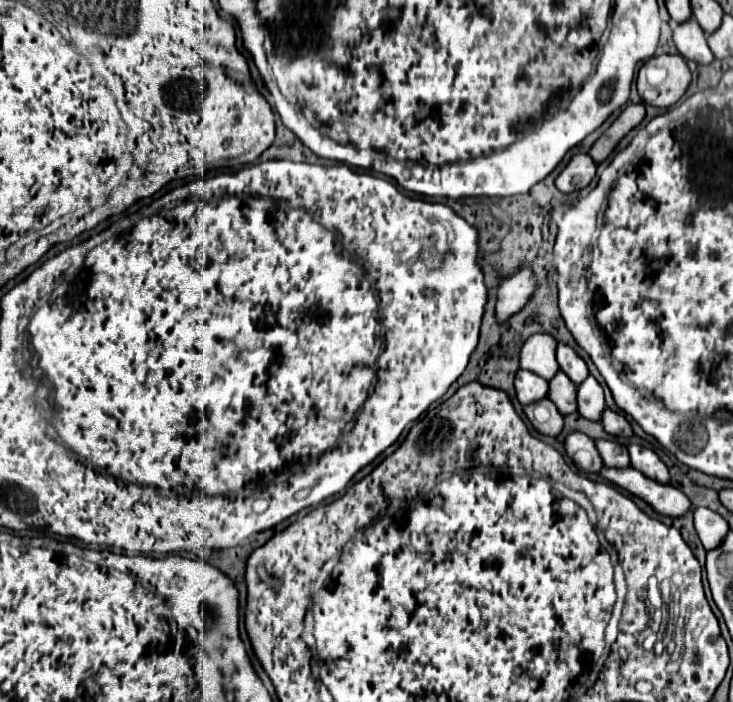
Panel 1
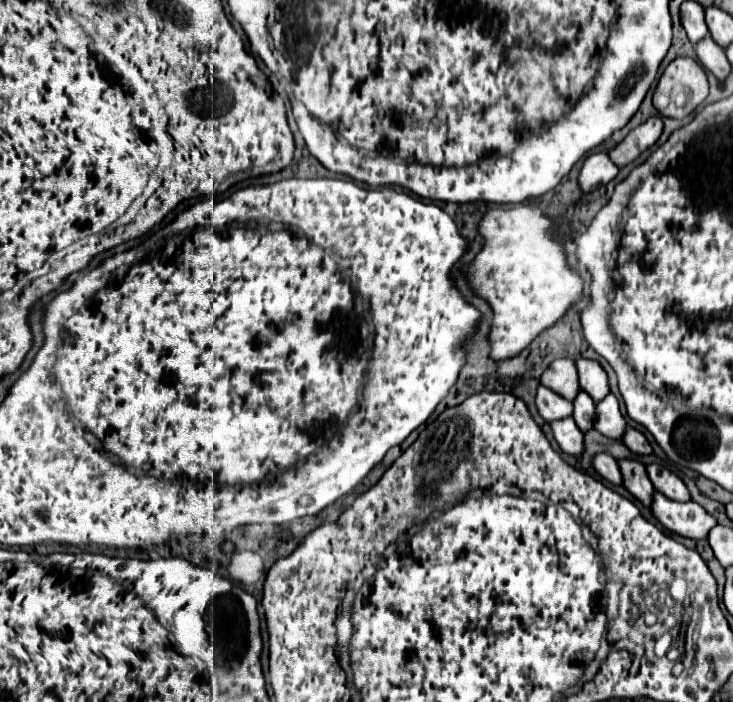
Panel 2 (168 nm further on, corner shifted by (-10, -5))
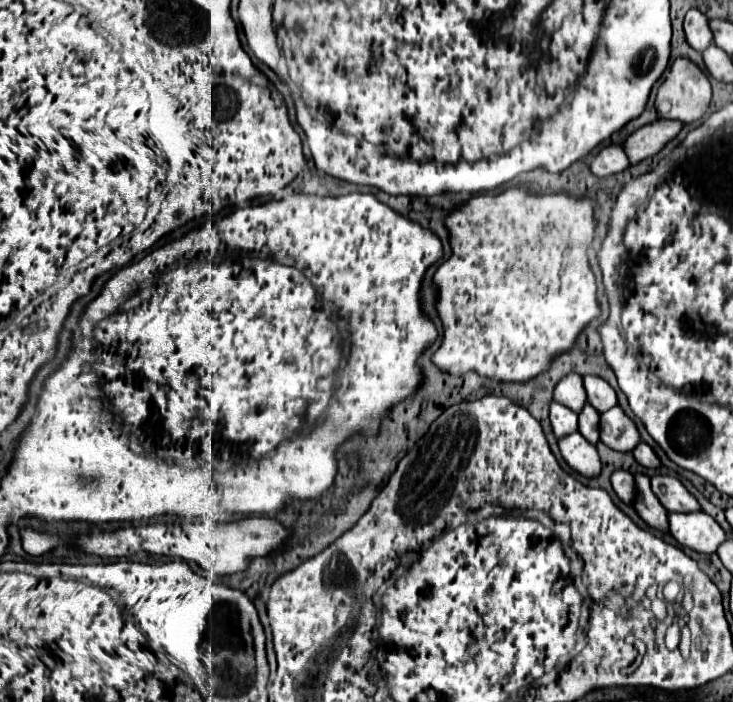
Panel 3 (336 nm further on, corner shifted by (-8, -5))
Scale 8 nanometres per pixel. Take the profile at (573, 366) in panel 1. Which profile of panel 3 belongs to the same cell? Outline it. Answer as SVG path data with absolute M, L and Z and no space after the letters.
M586 375L584 389L588 393L588 403L594 405L596 411L608 411L610 407L616 405L616 393L602 377Z

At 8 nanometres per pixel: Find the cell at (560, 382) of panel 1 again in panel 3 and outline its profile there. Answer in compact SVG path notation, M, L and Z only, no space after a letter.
M586 403L586 407L578 413L578 431L592 445L596 445L598 439L600 439L598 437L598 415L600 413L590 403Z

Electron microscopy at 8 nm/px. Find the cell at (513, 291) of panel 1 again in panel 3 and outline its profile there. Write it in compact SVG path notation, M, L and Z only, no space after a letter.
M526 185L522 187L522 199L518 199L518 187L506 189L500 195L476 195L474 199L470 199L468 203L464 203L462 207L458 207L454 213L448 215L446 219L446 227L450 231L450 245L452 245L452 257L448 261L444 261L438 271L434 273L434 283L438 285L440 291L440 299L438 299L438 315L444 323L444 339L440 349L434 353L432 361L454 375L466 373L466 371L476 371L478 375L484 377L492 377L492 379L500 379L500 381L526 381L534 375L538 375L540 371L544 371L548 367L548 363L554 359L554 355L568 351L570 347L574 347L578 333L594 319L600 315L598 303L596 303L596 283L594 283L594 275L588 267L588 257L586 257L586 247L590 245L592 237L594 237L594 217L592 217L592 209L594 203L588 199L572 199L566 195L550 195L550 197L542 197L538 199L536 195L526 193Z

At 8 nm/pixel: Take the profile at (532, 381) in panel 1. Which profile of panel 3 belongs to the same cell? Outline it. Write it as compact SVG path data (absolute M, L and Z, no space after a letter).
M552 401L550 403L550 423L552 423L554 435L562 437L578 429L578 415L572 409L562 407L560 403Z

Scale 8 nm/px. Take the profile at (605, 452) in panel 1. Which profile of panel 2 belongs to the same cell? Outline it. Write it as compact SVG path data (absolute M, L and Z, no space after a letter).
M618 461L622 477L624 477L624 487L638 499L642 501L644 507L650 507L652 503L652 495L654 495L654 487L648 479L646 467L640 461Z

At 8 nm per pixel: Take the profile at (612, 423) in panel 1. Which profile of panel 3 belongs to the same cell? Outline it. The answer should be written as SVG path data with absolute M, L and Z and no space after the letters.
M640 441L640 443L634 447L632 455L634 455L634 459L636 459L640 465L644 465L644 467L658 467L658 465L660 465L656 453L654 453L644 441Z

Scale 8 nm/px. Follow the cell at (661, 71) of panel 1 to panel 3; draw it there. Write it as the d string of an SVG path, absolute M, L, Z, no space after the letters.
M680 57L672 63L666 79L658 87L656 111L664 119L676 119L682 123L692 123L706 113L706 109L710 105L710 97L712 97L712 89L710 89L710 81L704 75L704 71L696 63L692 63L690 59Z

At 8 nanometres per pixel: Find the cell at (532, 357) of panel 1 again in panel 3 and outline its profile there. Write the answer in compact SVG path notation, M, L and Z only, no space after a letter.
M578 373L564 375L554 387L554 401L570 407L572 411L580 411L586 403L586 391L582 385L582 377Z

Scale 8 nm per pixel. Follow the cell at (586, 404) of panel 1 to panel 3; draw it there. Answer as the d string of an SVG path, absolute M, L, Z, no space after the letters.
M616 405L600 413L600 441L616 451L632 451L638 445L640 435L636 425Z

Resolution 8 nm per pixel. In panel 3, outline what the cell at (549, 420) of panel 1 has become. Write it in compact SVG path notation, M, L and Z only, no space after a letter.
M578 431L558 439L560 453L564 461L584 477L594 477L600 473L600 457L592 443L588 443Z

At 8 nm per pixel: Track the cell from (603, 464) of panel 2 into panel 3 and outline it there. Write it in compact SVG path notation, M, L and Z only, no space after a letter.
M616 469L610 477L612 481L612 487L616 491L616 495L624 501L624 503L632 503L634 501L634 475L630 471L624 471L624 469Z

